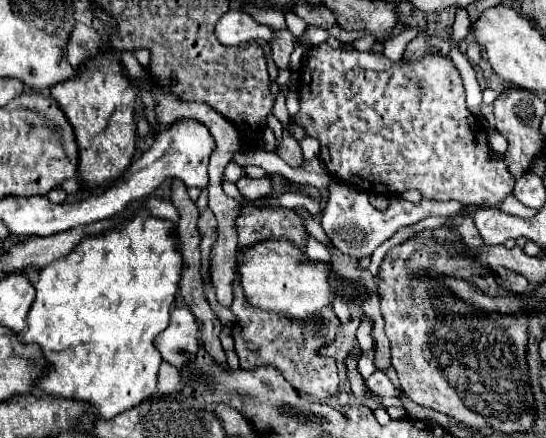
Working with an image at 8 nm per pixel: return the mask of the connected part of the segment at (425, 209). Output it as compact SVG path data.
M333 178L329 184L329 200L327 200L327 206L323 212L321 226L335 248L339 248L343 254L349 254L359 260L363 256L371 256L373 250L383 240L393 236L403 226L415 224L427 216L453 217L463 214L465 208L467 207L455 200L439 202L439 200L423 198L421 204L413 204L407 200L391 200L387 210L375 210L369 202L365 202L365 192L361 192L359 188L353 188L351 184L345 184L343 180Z

